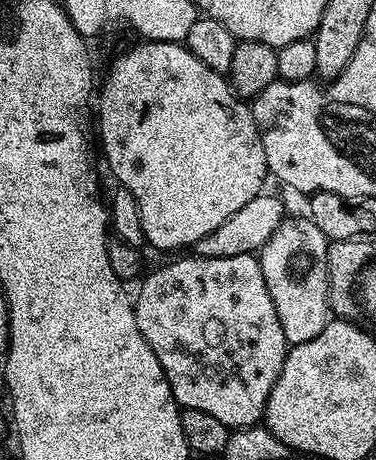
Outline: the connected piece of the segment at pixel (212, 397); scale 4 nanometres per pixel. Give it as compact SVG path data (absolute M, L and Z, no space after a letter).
M194 255L189 258L178 259L175 263L166 263L163 267L156 268L154 272L151 270L141 280L142 288L139 289L138 295L136 291L132 299L136 325L140 329L140 333L144 333L144 341L148 341L152 353L156 353L156 361L160 361L160 369L164 369L164 377L168 377L168 385L172 389L179 408L201 409L204 413L216 417L216 421L220 421L220 425L231 429L259 426L266 414L272 385L276 385L276 381L280 377L280 369L284 365L288 350L284 329L280 325L280 317L276 317L276 305L272 305L272 293L268 293L268 285L264 285L264 273L254 255L237 255L236 257Z

